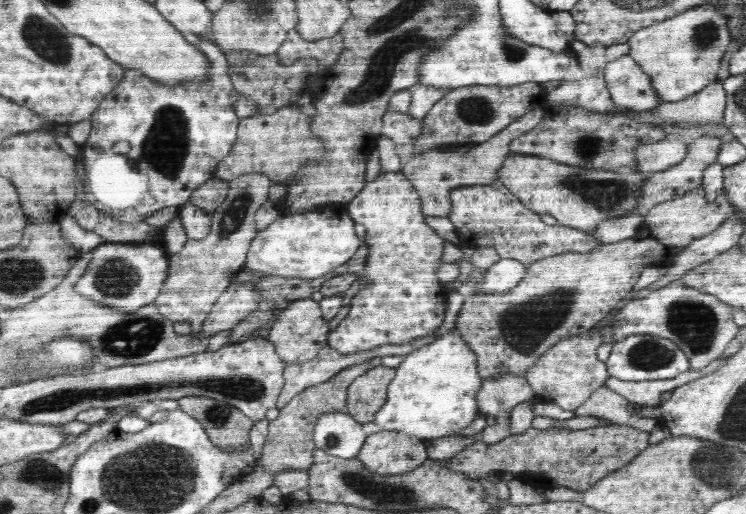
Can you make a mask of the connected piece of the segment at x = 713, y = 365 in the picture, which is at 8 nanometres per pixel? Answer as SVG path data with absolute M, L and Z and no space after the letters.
M722 356L710 362L708 366L694 371L688 369L682 374L678 374L674 378L667 378L664 380L643 380L643 381L624 381L619 378L609 377L604 385L610 388L613 392L624 396L629 403L635 403L645 407L655 407L661 402L661 394L669 391L674 391L674 388L692 382L694 377L706 376L716 372L722 366L722 363L728 360L728 356Z

